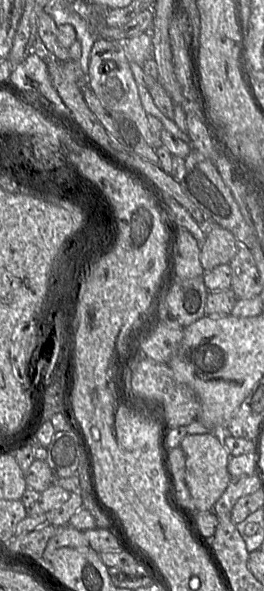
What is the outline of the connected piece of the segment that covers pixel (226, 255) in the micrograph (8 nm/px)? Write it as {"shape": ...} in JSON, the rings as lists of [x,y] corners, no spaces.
{"shape":[[[197,222],[206,237],[200,244],[200,263],[204,271],[229,263],[238,250],[234,235],[215,222]]]}

